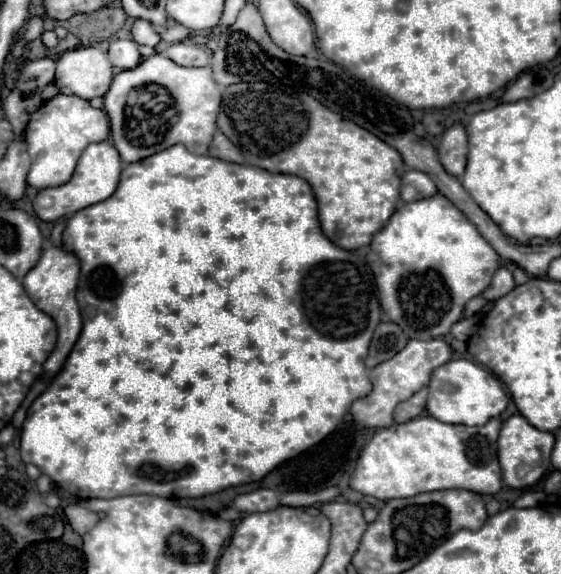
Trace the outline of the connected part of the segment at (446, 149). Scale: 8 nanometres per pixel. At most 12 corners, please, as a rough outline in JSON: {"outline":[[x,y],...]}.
{"outline":[[466,125],[444,131],[438,155],[448,173],[464,173]]}

